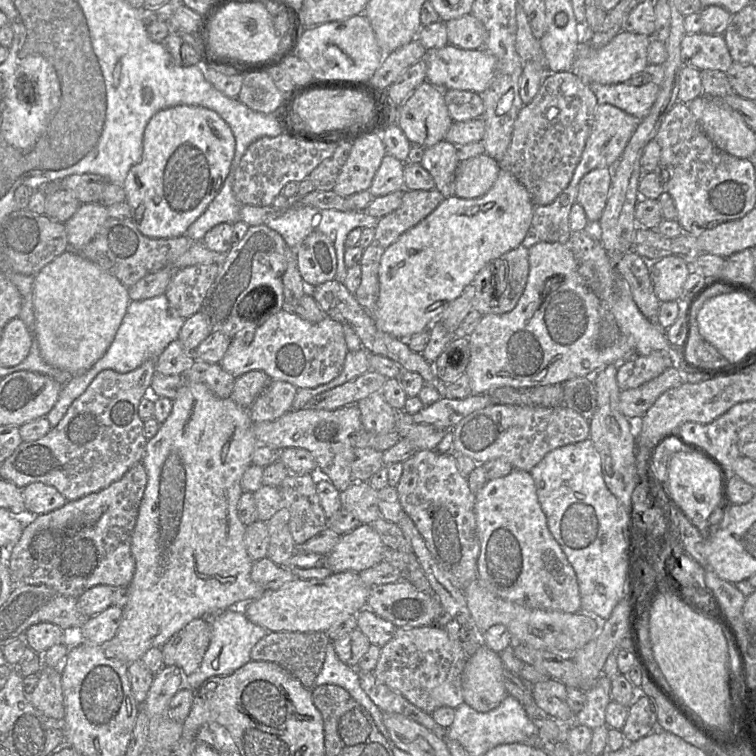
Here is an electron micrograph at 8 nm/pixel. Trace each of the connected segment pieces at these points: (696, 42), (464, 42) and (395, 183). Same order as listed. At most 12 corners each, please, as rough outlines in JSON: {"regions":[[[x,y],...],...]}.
{"regions":[[[686,34],[683,66],[726,72],[734,62],[724,35]],[[472,14],[447,22],[448,44],[484,47],[487,30]],[[386,154],[368,191],[405,190],[403,162]]]}

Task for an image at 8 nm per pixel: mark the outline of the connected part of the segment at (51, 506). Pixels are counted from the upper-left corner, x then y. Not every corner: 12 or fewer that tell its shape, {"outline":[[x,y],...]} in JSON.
{"outline":[[34,482],[22,489],[30,516],[61,508],[66,498]]}

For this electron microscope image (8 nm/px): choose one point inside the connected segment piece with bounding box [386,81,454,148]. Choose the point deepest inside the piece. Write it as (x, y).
(424, 118)

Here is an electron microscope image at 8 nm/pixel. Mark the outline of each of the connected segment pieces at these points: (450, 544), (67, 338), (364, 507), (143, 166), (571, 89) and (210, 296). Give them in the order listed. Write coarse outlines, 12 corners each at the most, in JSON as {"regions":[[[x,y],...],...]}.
{"regions":[[[454,453],[402,464],[399,501],[439,569],[478,579],[476,495]],[[68,249],[33,283],[43,360],[107,351],[128,287]],[[354,481],[340,492],[342,508],[362,524],[381,518],[378,491]],[[206,107],[154,114],[123,183],[138,230],[185,235],[235,145]],[[547,73],[499,161],[534,206],[567,187],[596,96]],[[265,224],[227,252],[199,310],[233,339],[282,310],[294,250]]]}

